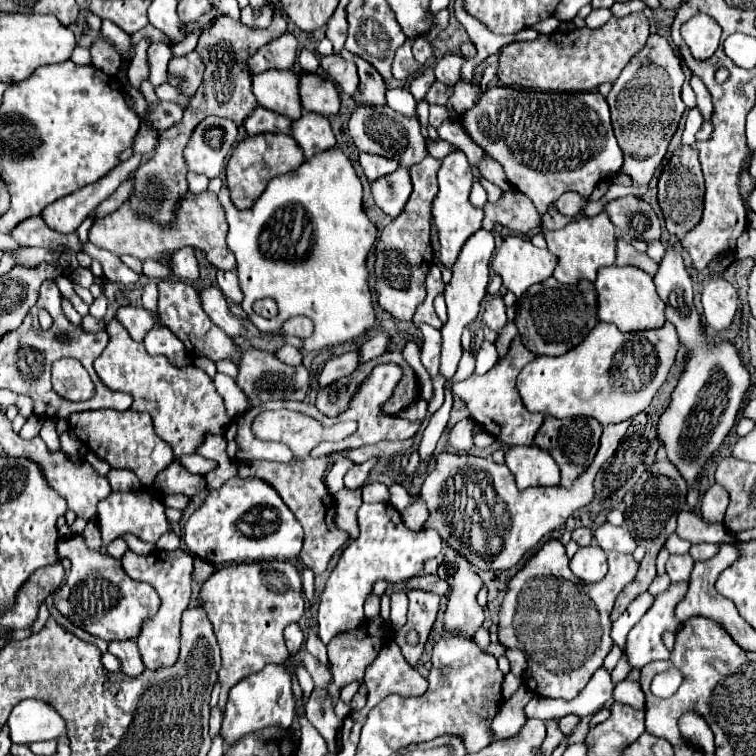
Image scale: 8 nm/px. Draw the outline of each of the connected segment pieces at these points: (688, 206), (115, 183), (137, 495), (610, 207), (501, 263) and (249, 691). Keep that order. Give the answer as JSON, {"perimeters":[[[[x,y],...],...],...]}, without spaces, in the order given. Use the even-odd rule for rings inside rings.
{"perimeters":[[[[681,145],[677,153],[671,157],[669,163],[663,165],[663,173],[659,179],[659,205],[665,217],[665,227],[669,233],[677,235],[679,239],[689,233],[703,215],[703,195],[705,195],[705,185],[703,185],[703,173],[699,167],[697,159],[697,149],[695,147],[685,147]]],[[[135,153],[131,159],[123,161],[119,167],[115,167],[111,173],[107,173],[101,181],[87,185],[87,187],[71,193],[69,197],[63,197],[61,201],[55,201],[53,205],[49,205],[43,211],[45,223],[59,233],[75,233],[77,227],[89,215],[93,215],[95,207],[101,201],[105,201],[119,187],[119,183],[125,181],[133,169],[139,167],[141,161],[142,154]]],[[[113,491],[109,497],[97,505],[97,521],[99,521],[99,531],[101,531],[101,541],[103,545],[109,545],[111,541],[131,533],[139,537],[145,543],[157,543],[157,539],[169,531],[169,521],[165,517],[165,505],[157,495],[149,491],[127,491],[127,493],[117,493]]],[[[621,197],[607,203],[607,215],[611,223],[623,231],[629,239],[655,241],[661,235],[661,225],[649,203],[637,197]]],[[[507,235],[493,257],[493,271],[501,275],[503,285],[521,297],[531,285],[553,275],[557,257],[547,249],[533,247],[529,239]]],[[[267,665],[265,669],[261,669],[261,673],[253,673],[245,677],[245,681],[233,685],[233,689],[229,691],[229,701],[225,705],[225,719],[221,733],[225,737],[225,743],[231,745],[243,735],[263,729],[267,725],[277,723],[289,729],[293,723],[293,711],[295,711],[295,699],[291,691],[291,675],[279,665]]]]}

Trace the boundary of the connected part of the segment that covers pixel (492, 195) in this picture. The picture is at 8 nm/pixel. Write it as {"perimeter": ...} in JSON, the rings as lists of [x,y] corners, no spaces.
{"perimeter":[[[479,179],[479,183],[483,185],[483,189],[487,191],[487,199],[489,199],[489,203],[497,203],[499,199],[501,199],[501,195],[503,195],[503,191],[497,187],[497,185],[493,185],[493,183],[489,183],[487,179]]]}

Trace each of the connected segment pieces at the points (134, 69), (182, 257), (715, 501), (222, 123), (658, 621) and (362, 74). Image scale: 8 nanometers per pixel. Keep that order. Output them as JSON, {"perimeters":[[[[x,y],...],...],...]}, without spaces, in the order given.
{"perimeters":[[[[141,41],[135,49],[135,57],[131,59],[131,65],[127,69],[127,77],[129,83],[133,85],[133,89],[141,89],[141,83],[145,79],[149,79],[149,63],[147,63],[147,49],[149,49],[151,41]]],[[[185,247],[181,251],[175,251],[171,257],[171,271],[175,277],[183,281],[195,281],[199,275],[199,265],[195,259],[195,251],[191,247]]],[[[713,483],[703,499],[701,499],[701,515],[709,521],[709,523],[723,523],[725,517],[725,509],[729,505],[729,493],[725,491],[725,487]]],[[[203,119],[197,125],[189,145],[185,147],[185,161],[189,171],[207,175],[209,179],[219,177],[227,165],[227,157],[237,143],[237,135],[237,125],[229,119]]],[[[681,581],[681,583],[671,583],[667,591],[663,591],[661,595],[655,597],[655,603],[651,605],[651,609],[643,615],[643,619],[629,631],[629,637],[627,637],[627,645],[625,645],[625,653],[629,657],[629,663],[633,667],[645,667],[647,663],[651,661],[663,661],[663,659],[669,659],[671,651],[663,645],[663,633],[665,631],[679,631],[681,627],[681,621],[675,619],[675,607],[677,603],[685,597],[687,593],[687,581]]],[[[345,49],[341,51],[341,57],[353,61],[357,65],[359,87],[357,87],[357,93],[353,93],[353,99],[359,99],[361,103],[367,103],[367,105],[385,105],[387,85],[385,85],[383,77],[377,73],[377,69],[373,69],[365,59],[361,59]]]]}

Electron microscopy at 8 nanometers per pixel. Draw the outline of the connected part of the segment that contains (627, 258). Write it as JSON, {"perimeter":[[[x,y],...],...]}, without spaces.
{"perimeter":[[[617,241],[619,249],[617,249],[617,265],[633,265],[633,267],[639,267],[643,271],[647,271],[649,275],[655,275],[657,273],[657,263],[647,257],[645,253],[639,253],[633,249],[631,243],[627,241]]]}

